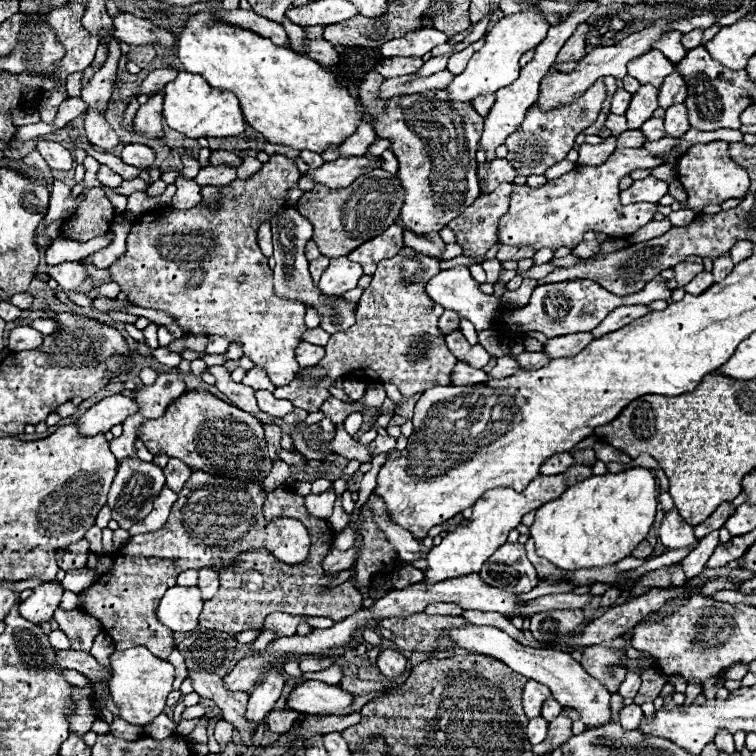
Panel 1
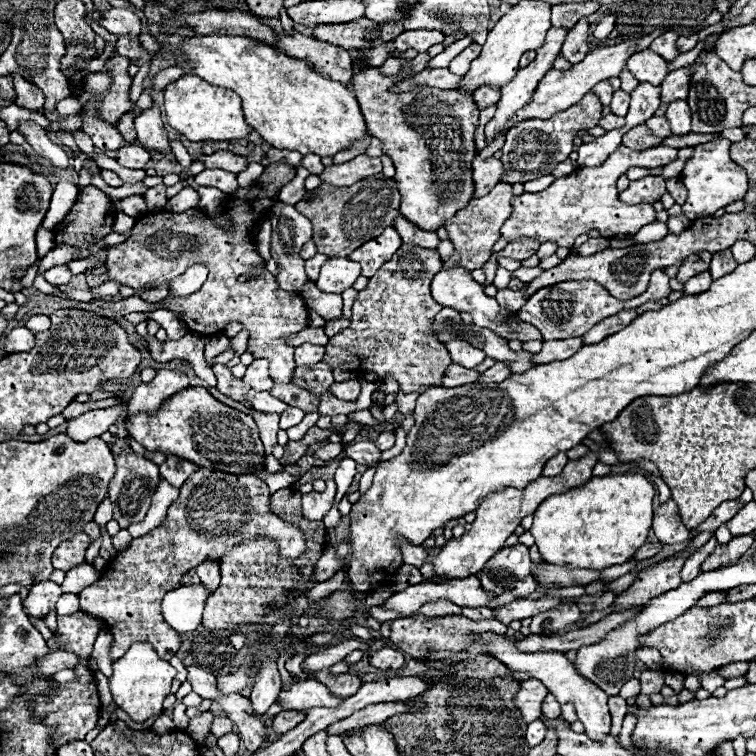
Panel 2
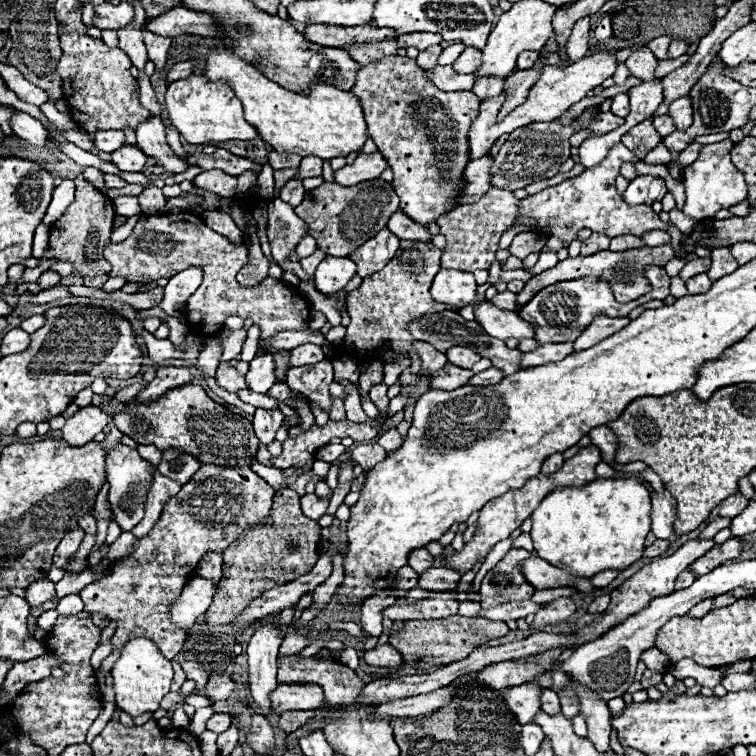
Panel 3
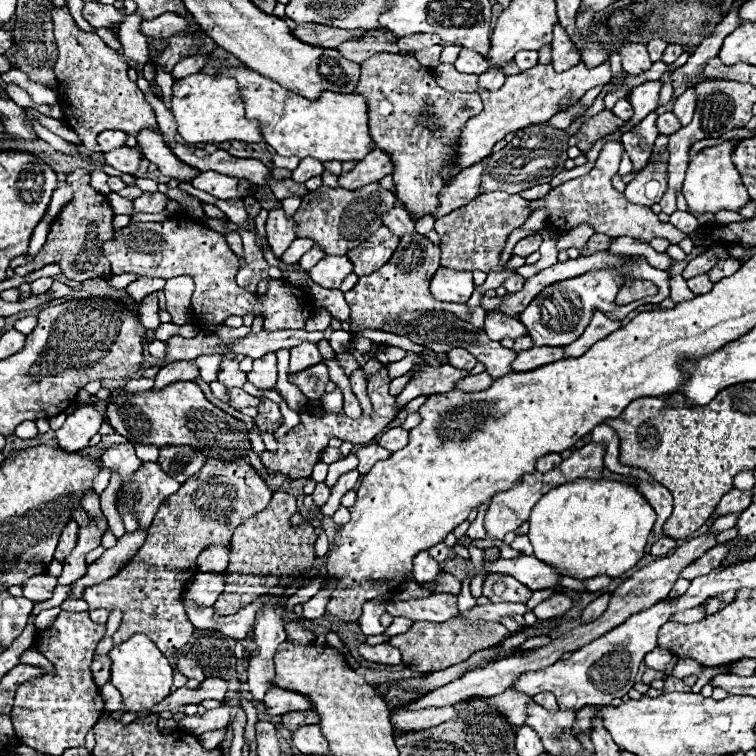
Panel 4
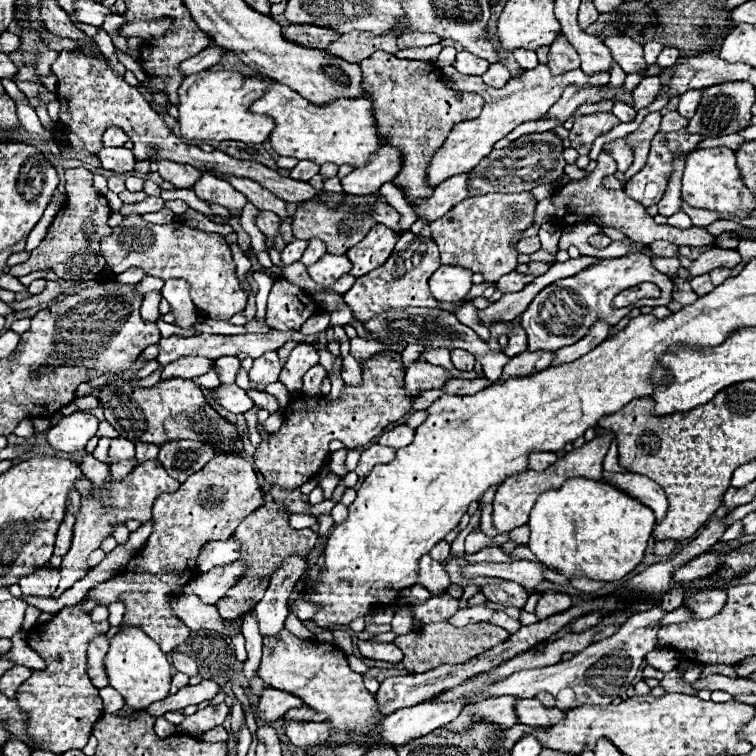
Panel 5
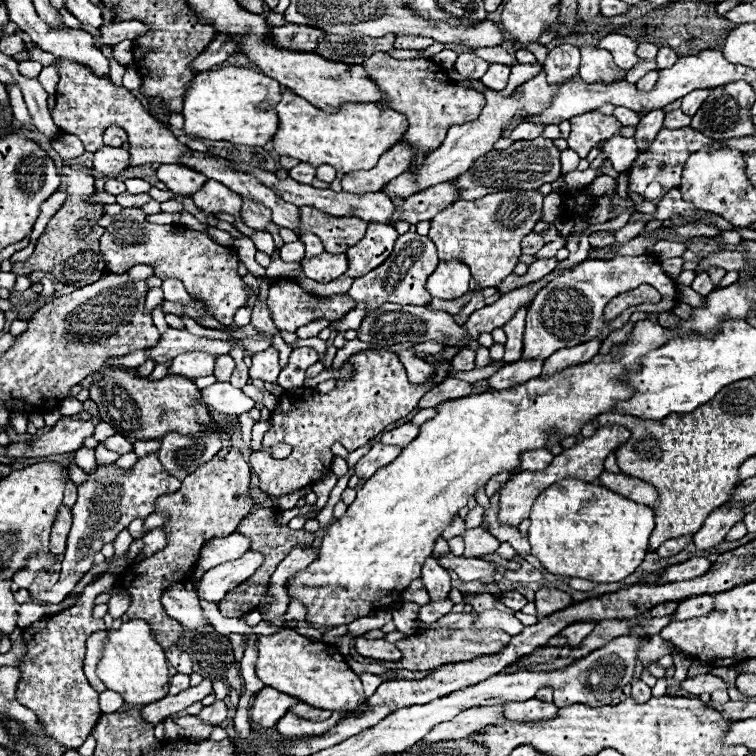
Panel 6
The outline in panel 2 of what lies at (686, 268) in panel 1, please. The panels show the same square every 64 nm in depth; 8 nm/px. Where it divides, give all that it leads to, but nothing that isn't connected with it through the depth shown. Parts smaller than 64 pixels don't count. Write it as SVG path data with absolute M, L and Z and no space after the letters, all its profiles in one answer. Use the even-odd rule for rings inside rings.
M698 260L698 262L684 262L684 264L680 266L680 272L678 272L676 278L684 284L684 282L688 282L688 278L692 278L692 276L704 272L704 270L708 270L708 264L702 262L702 260Z

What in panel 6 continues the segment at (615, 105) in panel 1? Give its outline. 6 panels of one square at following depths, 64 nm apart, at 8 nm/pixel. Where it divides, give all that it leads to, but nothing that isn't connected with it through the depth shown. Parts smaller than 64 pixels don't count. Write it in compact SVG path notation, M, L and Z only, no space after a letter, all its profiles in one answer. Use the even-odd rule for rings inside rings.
M618 106L614 110L614 116L622 122L622 126L630 126L630 128L636 128L638 122L640 122L640 116L634 112L634 110L628 110L624 106Z

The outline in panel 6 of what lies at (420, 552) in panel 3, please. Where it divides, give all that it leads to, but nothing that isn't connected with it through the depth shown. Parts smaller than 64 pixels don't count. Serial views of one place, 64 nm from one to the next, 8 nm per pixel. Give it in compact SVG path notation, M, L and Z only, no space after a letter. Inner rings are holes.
M426 558L422 566L422 582L426 584L430 598L448 598L448 592L452 590L450 574L438 566L434 558Z

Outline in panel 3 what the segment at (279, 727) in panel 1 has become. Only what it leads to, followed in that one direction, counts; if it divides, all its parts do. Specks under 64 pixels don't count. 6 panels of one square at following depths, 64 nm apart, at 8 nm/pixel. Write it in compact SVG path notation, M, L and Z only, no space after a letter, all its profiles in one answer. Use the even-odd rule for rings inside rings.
M284 712L280 714L280 720L278 720L278 726L288 734L292 730L298 730L300 726L308 724L308 720L312 720L312 712Z

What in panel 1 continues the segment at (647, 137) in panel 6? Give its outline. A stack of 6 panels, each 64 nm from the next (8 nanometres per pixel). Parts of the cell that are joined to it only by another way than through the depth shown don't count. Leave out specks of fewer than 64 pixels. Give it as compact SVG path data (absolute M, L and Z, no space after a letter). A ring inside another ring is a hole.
M638 128L638 130L626 130L624 134L620 134L618 140L616 140L616 146L618 148L624 148L624 146L628 146L628 148L642 148L646 142L648 140L644 138L644 134L640 134L640 128Z

